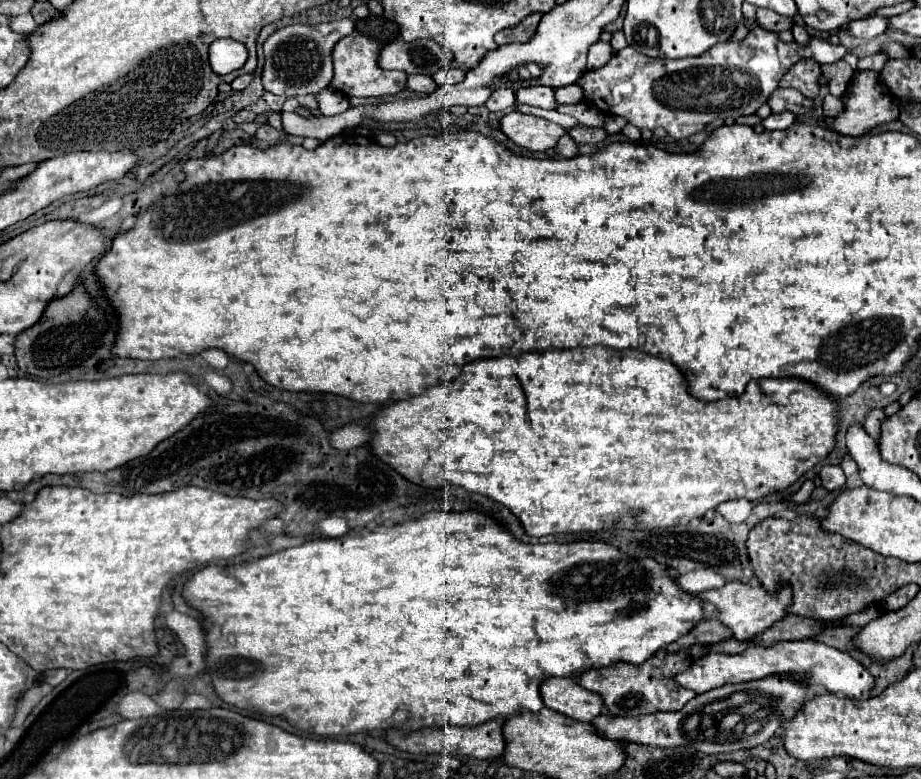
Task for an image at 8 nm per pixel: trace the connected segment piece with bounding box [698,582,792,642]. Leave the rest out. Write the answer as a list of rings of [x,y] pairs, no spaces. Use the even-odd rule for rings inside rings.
[[[728,582],[722,588],[706,590],[706,592],[698,594],[698,598],[704,602],[710,602],[712,606],[718,608],[720,622],[732,630],[732,636],[736,640],[748,642],[756,634],[764,632],[774,622],[778,622],[780,618],[786,616],[786,608],[792,604],[792,590],[790,590],[790,586],[780,586],[776,594],[770,594],[762,586],[750,586],[744,582]]]

